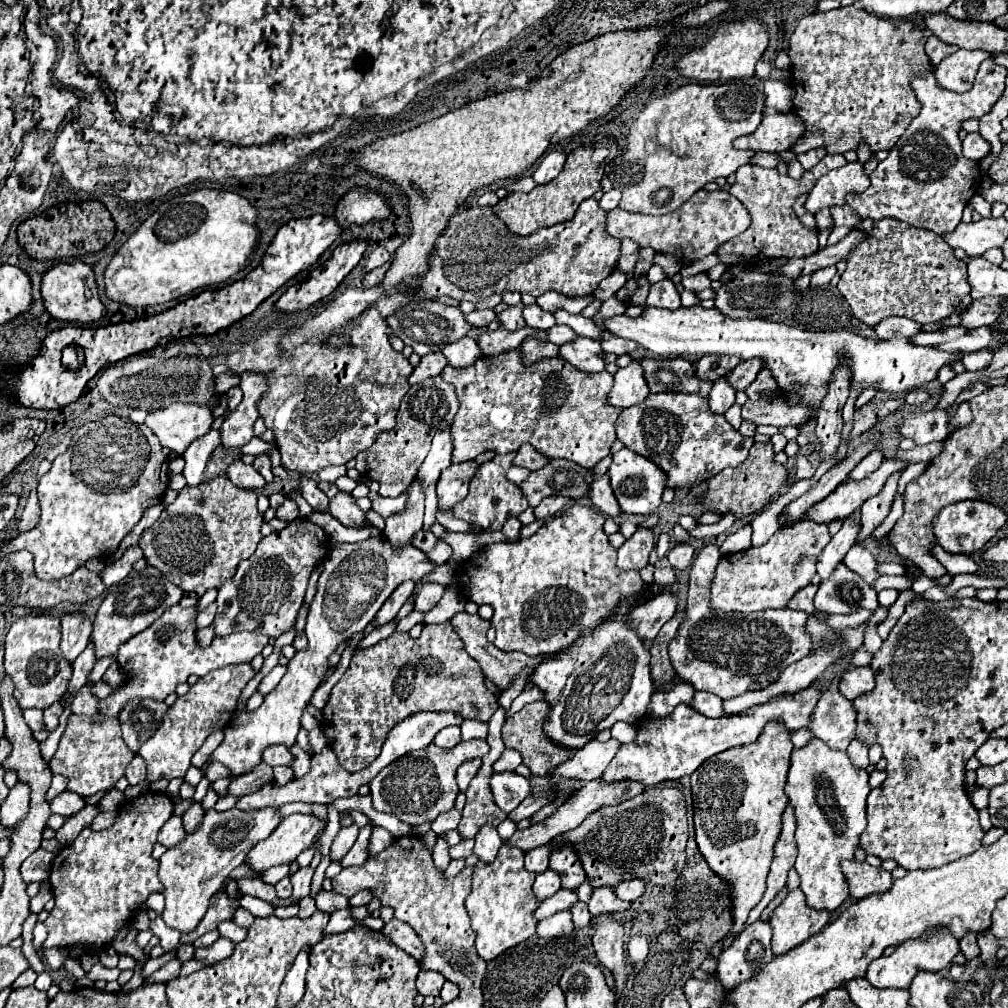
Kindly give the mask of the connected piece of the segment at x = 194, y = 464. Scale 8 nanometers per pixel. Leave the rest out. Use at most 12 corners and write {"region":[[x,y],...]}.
{"region":[[211,430],[185,452],[183,476],[189,486],[203,482],[219,432]]}

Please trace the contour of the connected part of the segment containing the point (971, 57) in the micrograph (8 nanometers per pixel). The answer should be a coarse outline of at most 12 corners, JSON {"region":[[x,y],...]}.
{"region":[[957,50],[935,68],[947,90],[973,86],[979,64],[993,54]]}

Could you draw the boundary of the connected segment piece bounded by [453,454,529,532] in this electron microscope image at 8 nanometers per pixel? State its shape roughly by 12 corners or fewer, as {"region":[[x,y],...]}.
{"region":[[515,454],[479,466],[457,518],[501,530],[529,504],[503,472]]}

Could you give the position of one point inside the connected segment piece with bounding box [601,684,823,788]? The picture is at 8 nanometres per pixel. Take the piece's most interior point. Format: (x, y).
(668, 749)

